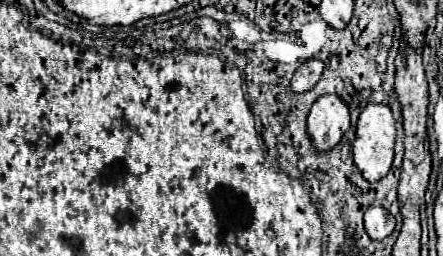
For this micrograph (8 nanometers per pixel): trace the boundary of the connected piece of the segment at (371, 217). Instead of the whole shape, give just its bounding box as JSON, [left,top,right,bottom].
[364,206,396,240]

